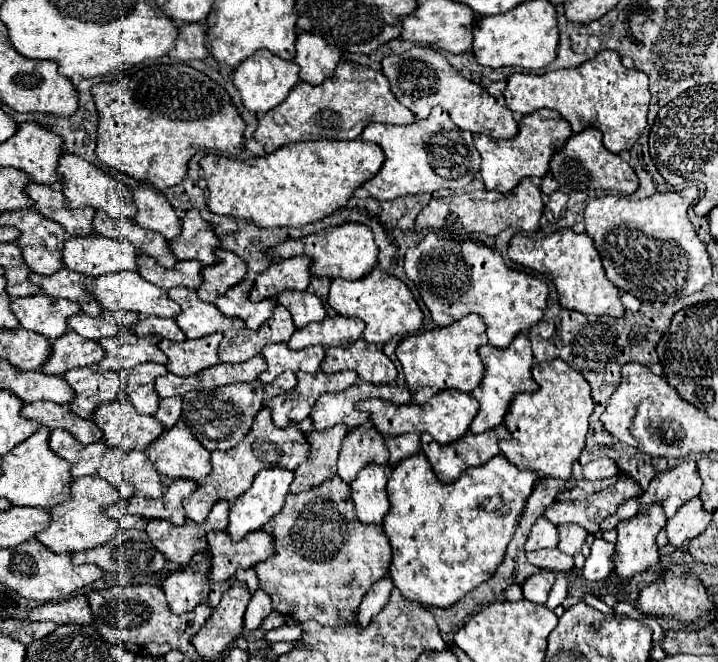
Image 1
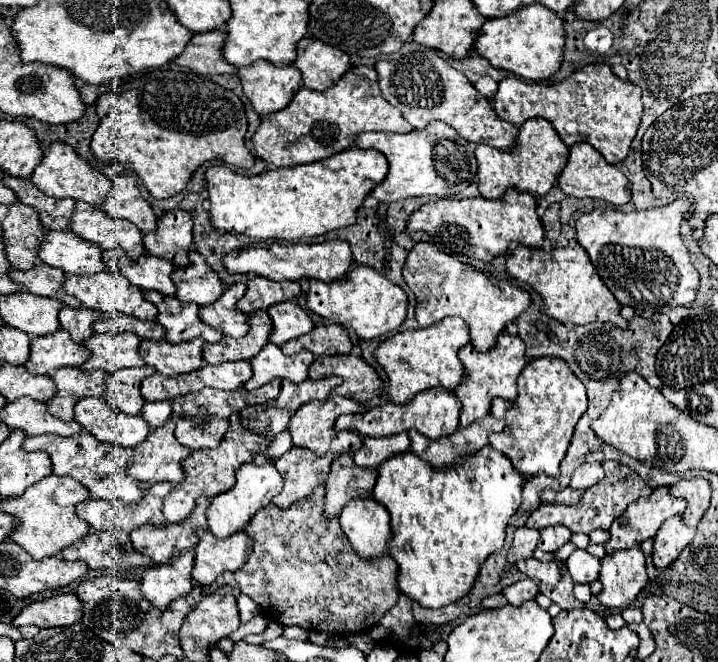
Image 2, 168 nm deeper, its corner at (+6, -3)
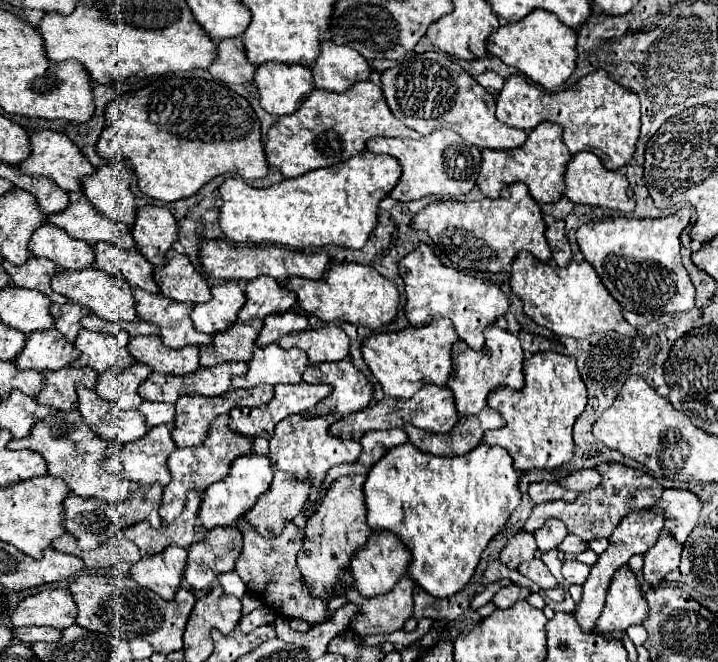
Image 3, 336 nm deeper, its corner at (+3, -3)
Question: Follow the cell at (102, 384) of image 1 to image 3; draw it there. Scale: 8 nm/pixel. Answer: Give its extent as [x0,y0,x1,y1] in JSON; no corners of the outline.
[35,367,97,411]

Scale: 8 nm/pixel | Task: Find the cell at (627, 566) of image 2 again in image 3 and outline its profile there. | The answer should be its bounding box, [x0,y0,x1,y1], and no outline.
[593,567,649,635]

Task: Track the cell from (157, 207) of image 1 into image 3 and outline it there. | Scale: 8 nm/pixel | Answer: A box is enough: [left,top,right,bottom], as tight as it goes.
[81,163,137,225]

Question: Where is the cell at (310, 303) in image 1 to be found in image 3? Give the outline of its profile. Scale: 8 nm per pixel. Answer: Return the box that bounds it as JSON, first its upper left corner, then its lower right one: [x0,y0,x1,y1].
[255,311,307,347]

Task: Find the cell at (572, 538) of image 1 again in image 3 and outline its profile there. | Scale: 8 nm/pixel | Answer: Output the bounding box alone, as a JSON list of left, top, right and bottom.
[533,519,569,551]

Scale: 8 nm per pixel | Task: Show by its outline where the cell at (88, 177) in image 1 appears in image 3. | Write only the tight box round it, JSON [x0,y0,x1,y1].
[19,129,95,191]

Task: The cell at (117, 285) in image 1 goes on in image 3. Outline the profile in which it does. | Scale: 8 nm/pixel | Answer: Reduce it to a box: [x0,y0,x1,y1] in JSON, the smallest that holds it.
[51,269,137,322]

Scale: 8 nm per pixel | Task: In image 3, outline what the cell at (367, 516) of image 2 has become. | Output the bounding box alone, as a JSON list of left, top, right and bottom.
[351,533,411,599]

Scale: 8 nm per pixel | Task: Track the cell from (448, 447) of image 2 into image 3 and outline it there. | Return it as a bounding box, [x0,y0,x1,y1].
[405,407,505,457]

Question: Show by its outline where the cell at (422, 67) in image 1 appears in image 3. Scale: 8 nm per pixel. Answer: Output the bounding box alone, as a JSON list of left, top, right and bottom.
[381,51,527,149]

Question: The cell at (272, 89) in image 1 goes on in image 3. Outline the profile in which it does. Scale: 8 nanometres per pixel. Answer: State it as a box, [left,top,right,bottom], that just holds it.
[255,63,315,117]

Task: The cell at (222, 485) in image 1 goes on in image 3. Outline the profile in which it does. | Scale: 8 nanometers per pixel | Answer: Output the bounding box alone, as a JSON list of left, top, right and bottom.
[159,415,251,523]

